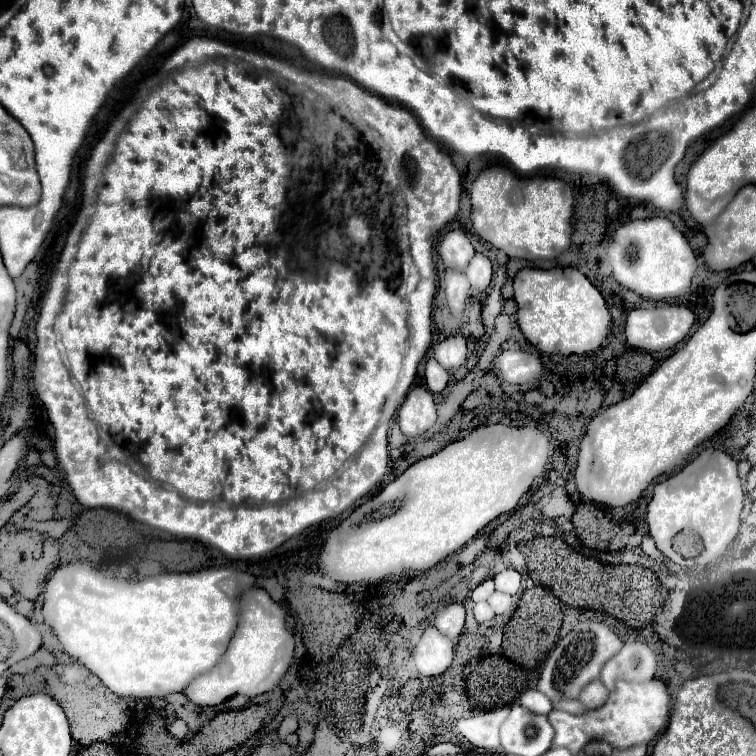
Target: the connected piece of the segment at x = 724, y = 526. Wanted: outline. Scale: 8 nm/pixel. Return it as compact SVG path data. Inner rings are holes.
M704 448L678 474L670 476L666 482L658 482L654 486L654 496L648 504L648 518L646 518L648 526L650 526L650 536L654 538L658 550L664 556L668 556L670 560L672 560L672 544L700 544L700 538L702 538L704 554L708 554L708 558L714 560L726 552L726 548L738 534L742 502L744 502L744 490L742 490L742 480L736 470L736 460L730 454L726 454L722 448ZM684 528L692 528L694 532L680 532ZM678 532L680 532L680 536L676 536ZM674 536L676 536L676 540L672 540Z

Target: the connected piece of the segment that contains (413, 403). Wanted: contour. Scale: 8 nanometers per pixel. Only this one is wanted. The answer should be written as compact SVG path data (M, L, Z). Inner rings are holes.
M414 386L398 412L398 424L404 436L418 438L430 432L436 422L434 396L426 386Z

